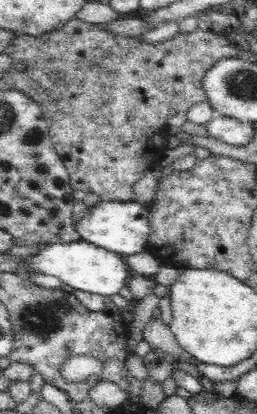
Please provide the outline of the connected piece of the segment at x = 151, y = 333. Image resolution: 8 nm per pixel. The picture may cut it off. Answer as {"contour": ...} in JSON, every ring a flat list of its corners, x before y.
{"contour":[[150,317,148,324,143,326,142,336,144,336,143,340,148,342,152,348,164,350,188,364,194,364,196,361,180,347,175,336,171,333,170,325,163,323,161,318]]}

